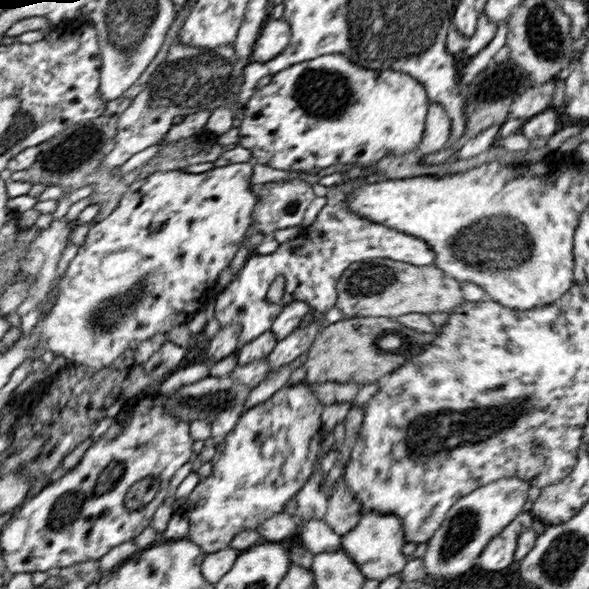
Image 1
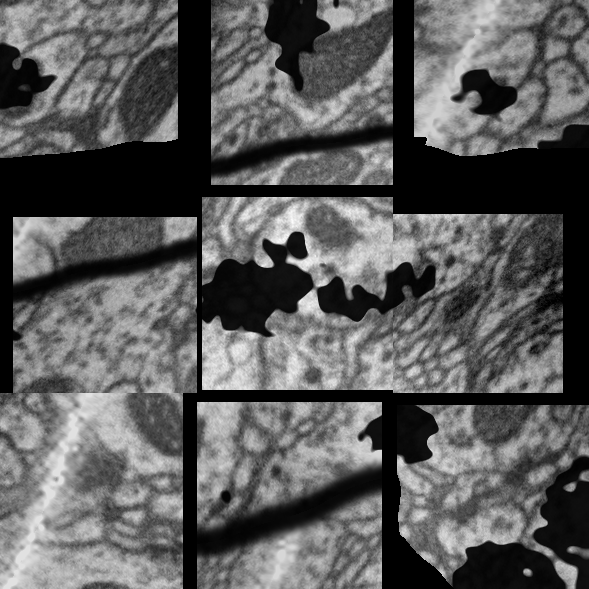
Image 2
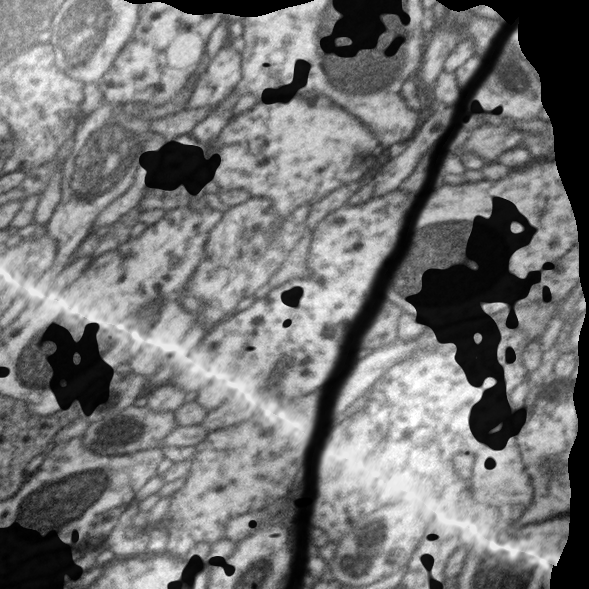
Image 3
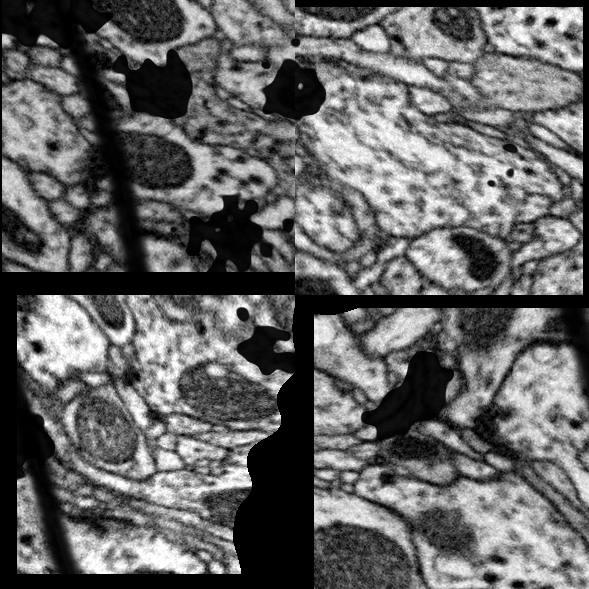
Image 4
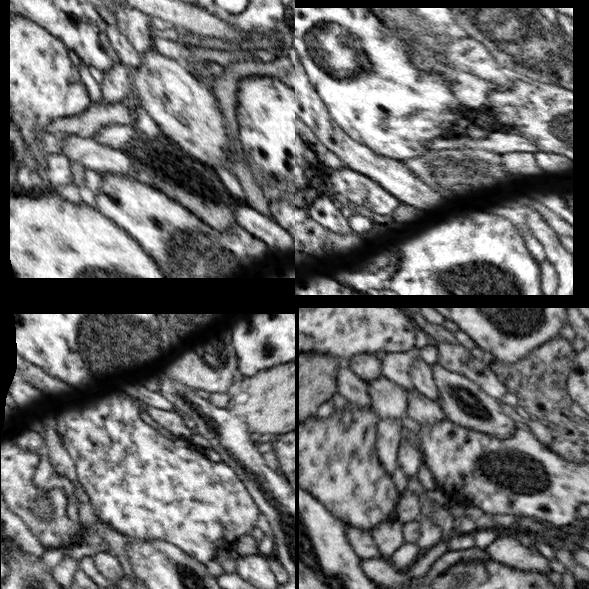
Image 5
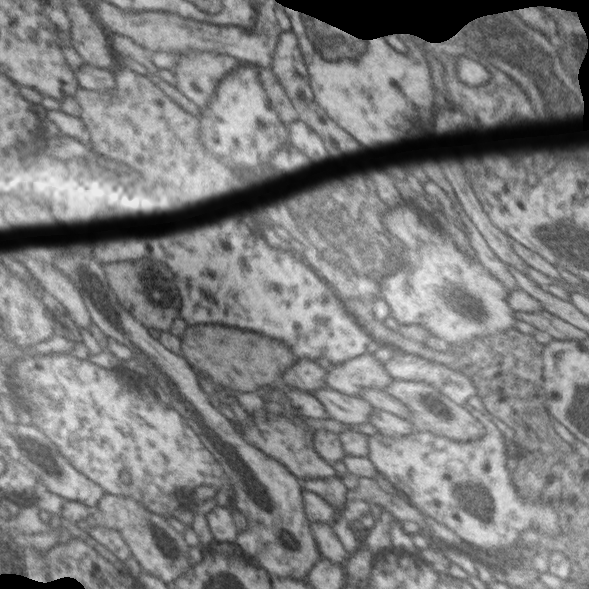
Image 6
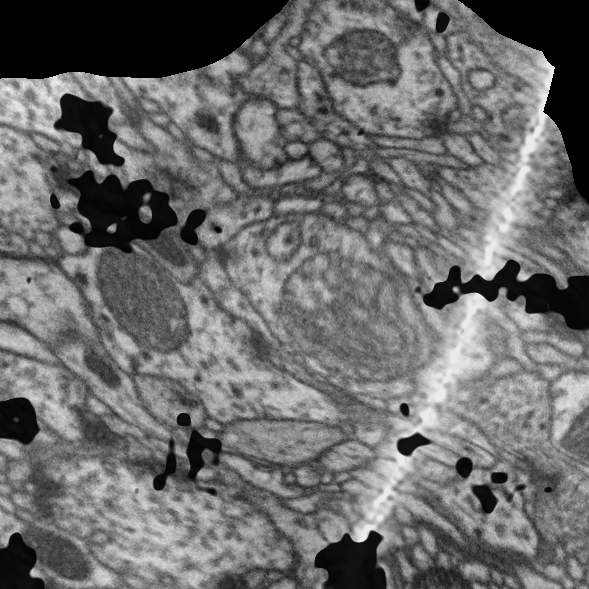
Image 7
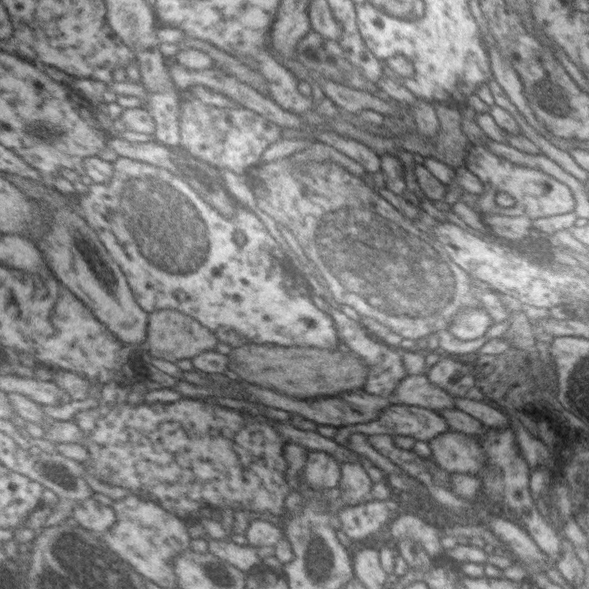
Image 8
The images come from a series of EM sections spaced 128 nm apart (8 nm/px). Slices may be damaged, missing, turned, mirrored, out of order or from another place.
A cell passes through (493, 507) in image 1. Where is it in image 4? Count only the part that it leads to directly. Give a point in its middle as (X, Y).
(455, 256)

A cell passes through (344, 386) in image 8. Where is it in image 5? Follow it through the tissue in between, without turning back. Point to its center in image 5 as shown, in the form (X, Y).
(276, 401)

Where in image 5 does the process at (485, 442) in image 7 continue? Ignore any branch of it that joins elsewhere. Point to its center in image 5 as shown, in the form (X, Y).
(454, 358)

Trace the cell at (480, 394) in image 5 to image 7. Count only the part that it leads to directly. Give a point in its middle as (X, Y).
(476, 457)

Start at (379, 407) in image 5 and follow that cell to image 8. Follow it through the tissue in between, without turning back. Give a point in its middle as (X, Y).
(395, 419)

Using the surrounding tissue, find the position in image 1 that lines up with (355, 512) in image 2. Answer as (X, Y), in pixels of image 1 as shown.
(345, 370)

